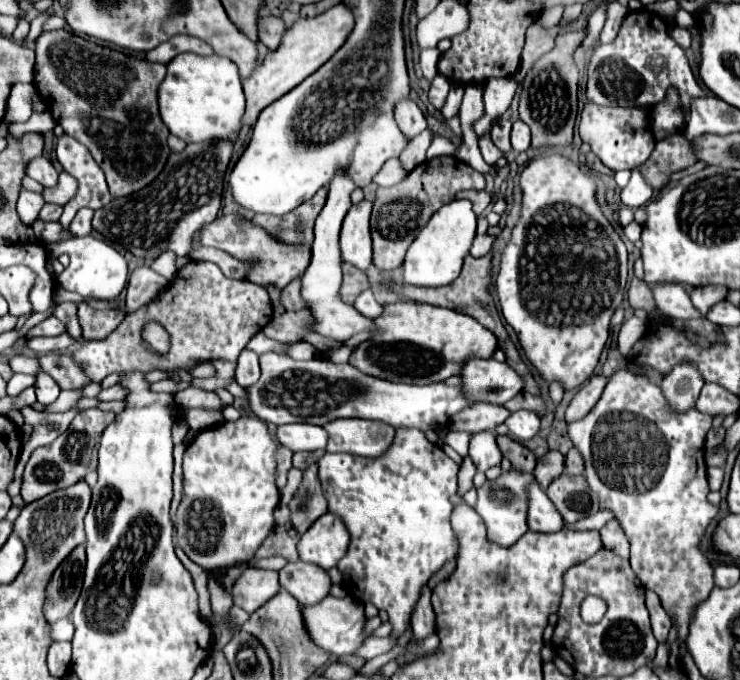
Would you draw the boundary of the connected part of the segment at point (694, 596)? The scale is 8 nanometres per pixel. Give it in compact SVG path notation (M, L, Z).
M619 369L609 377L597 405L583 419L569 423L567 429L573 445L585 459L585 477L589 487L597 491L601 509L611 509L615 513L615 519L619 519L631 543L631 569L647 589L661 597L663 607L677 621L679 639L683 641L695 605L707 599L715 587L713 569L699 551L705 527L719 511L719 507L707 501L709 485L703 459L703 443L713 417L699 413L695 407L677 415L663 399L659 385L651 383L645 375Z

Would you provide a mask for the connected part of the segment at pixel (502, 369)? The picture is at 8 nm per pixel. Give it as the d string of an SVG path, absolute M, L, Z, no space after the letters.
M471 359L461 367L459 377L461 393L471 405L505 405L523 389L521 377L507 363L495 359Z

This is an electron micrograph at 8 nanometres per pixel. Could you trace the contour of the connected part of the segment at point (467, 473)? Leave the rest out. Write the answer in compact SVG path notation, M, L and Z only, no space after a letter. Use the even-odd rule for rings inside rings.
M467 457L459 469L459 489L457 495L461 497L465 491L469 491L473 487L473 475L475 475L475 465L473 461Z

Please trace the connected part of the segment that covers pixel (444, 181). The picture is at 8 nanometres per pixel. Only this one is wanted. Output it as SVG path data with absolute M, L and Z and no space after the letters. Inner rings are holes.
M445 157L431 159L425 165L415 167L409 177L399 185L393 185L381 193L377 189L377 199L373 203L371 215L371 235L373 235L373 265L379 269L397 269L409 245L413 243L419 229L431 219L431 215L445 203L455 199L457 191L463 189L485 189L485 179L475 169L445 169Z

